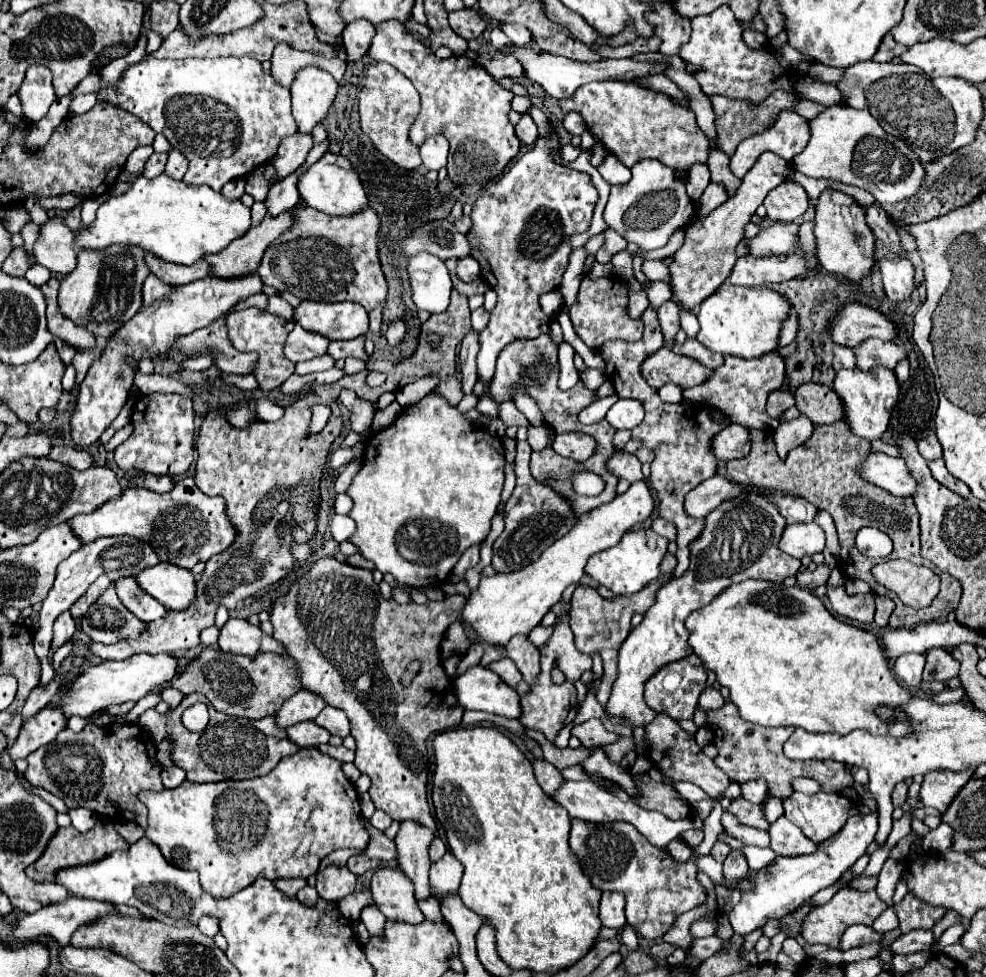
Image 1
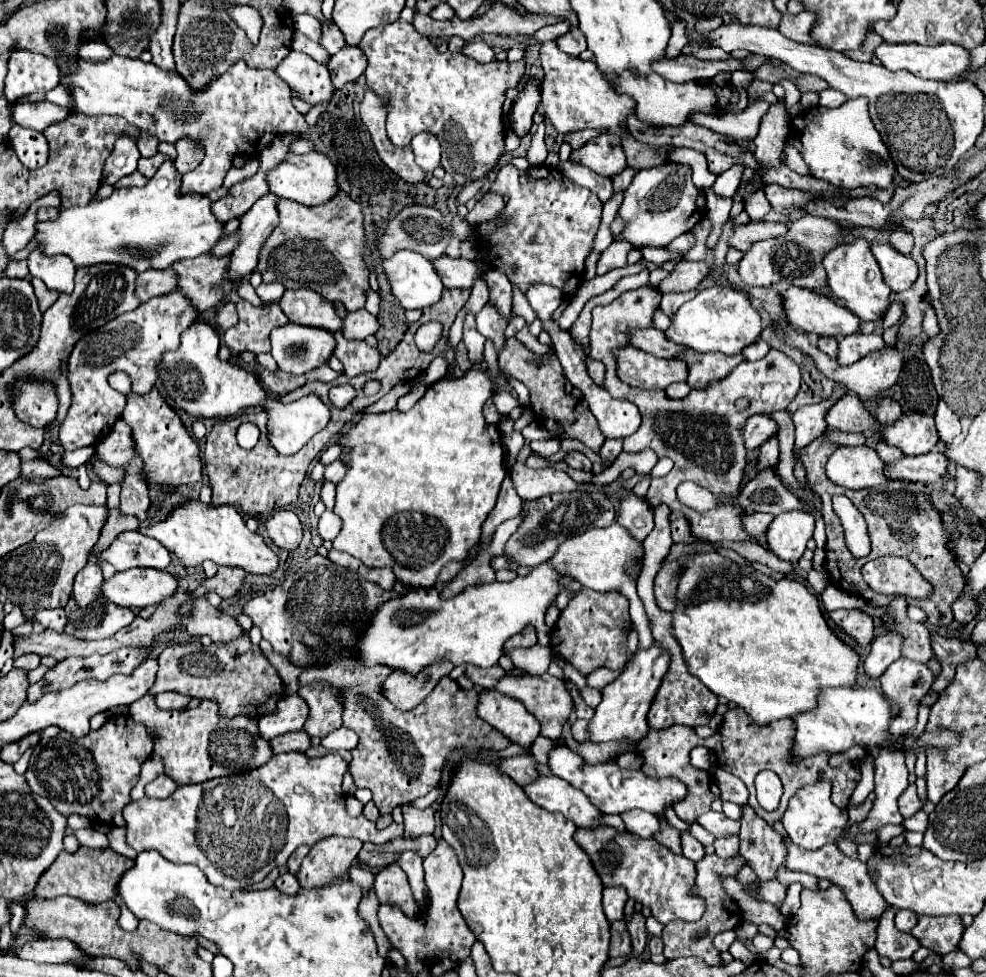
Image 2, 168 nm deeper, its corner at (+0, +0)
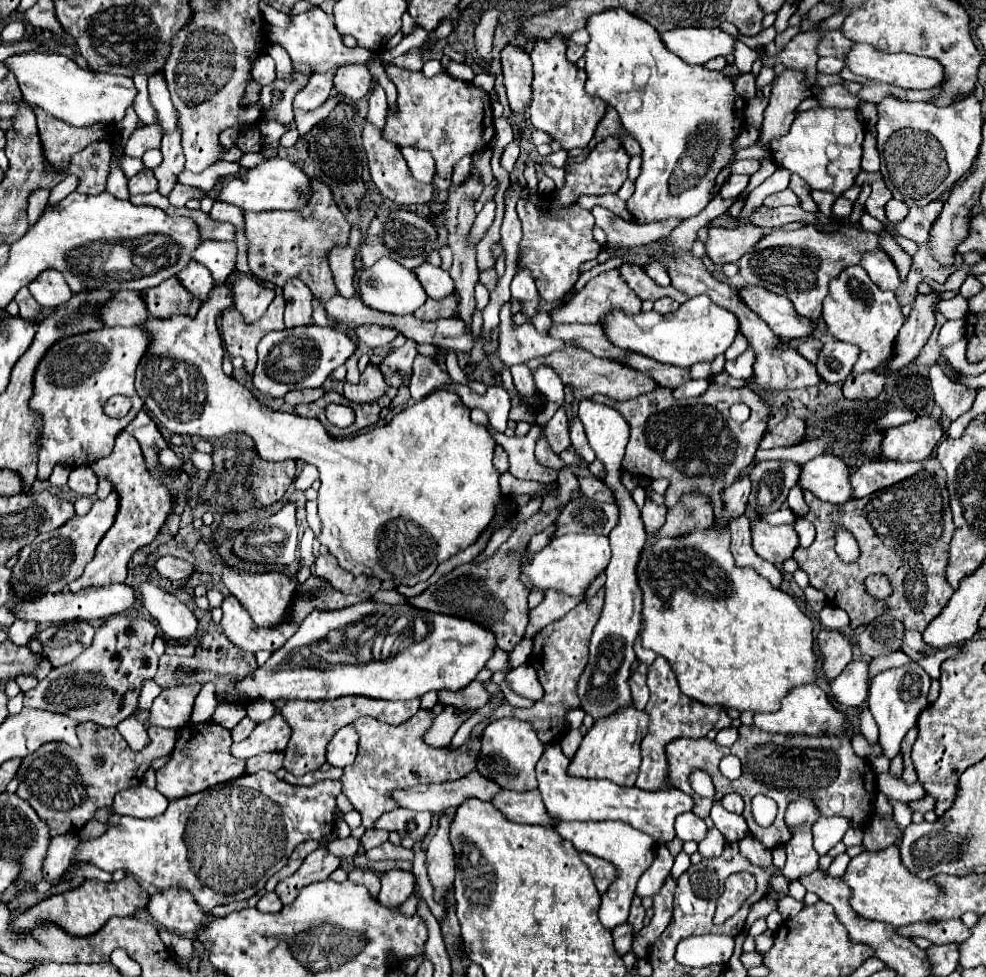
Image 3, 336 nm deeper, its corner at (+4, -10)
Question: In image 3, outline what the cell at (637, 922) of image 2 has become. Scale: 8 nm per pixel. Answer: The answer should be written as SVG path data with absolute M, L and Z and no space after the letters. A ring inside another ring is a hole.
M635 895L635 897L633 897L633 903L631 903L631 913L629 913L629 919L627 919L627 921L633 925L635 933L641 931L643 919L645 919L645 907L641 905L641 897Z

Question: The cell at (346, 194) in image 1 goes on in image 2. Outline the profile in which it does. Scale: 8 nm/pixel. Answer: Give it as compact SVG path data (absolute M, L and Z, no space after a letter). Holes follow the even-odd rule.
M311 151L307 155L289 155L281 165L277 165L269 175L269 191L283 197L283 199L291 199L297 203L303 203L307 207L315 207L315 205L325 205L329 203L337 193L339 193L339 183L337 183L337 169L333 165L333 161L317 151Z

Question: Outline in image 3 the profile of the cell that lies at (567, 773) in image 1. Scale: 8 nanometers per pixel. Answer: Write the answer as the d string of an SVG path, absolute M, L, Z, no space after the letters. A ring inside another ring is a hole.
M499 719L499 721L491 723L487 727L487 731L483 733L479 761L477 761L475 769L481 775L487 775L487 779L497 783L501 789L511 789L511 791L519 791L519 793L533 791L533 789L537 789L535 766L543 753L545 753L545 745L537 737L537 731L533 729L531 723L519 721L519 719ZM493 729L497 729L497 737L485 737L485 735L495 735Z

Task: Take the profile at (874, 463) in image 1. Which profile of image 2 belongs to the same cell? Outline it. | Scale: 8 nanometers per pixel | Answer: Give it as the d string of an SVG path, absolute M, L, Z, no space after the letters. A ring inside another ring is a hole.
M841 447L827 461L827 477L847 489L879 487L889 481L885 475L885 463L875 449L869 447Z

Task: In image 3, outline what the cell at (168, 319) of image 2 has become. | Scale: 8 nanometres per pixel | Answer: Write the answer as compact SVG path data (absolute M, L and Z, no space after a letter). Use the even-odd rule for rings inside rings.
M113 327L79 333L59 339L49 347L35 369L33 397L29 407L41 417L37 439L39 461L37 479L49 479L55 465L81 467L91 465L111 453L115 437L143 409L143 401L135 391L135 369L139 361L131 355L143 355L147 349L147 333L143 327ZM113 395L125 395L133 401L127 417L111 419L103 413L103 403Z

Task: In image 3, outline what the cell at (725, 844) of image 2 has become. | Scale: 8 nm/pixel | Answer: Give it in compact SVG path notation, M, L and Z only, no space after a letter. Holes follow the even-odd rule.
M711 827L707 829L707 835L703 841L699 841L699 853L703 857L719 857L723 853L723 843L725 843L725 837L721 835L721 831L717 827Z

